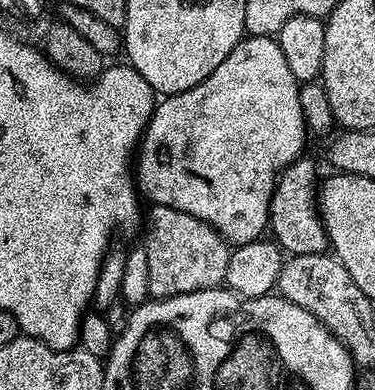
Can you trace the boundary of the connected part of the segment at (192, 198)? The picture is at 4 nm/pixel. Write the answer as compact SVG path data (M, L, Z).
M246 36L235 47L235 51L231 51L231 55L227 55L227 59L223 59L223 63L219 63L219 67L215 67L215 71L211 71L207 79L203 79L203 83L195 83L195 87L187 91L168 94L164 99L156 102L149 126L145 129L145 136L141 139L139 152L135 157L135 180L138 190L146 198L149 196L153 205L175 207L175 211L187 211L187 215L195 215L197 219L203 219L203 223L215 227L215 231L219 231L219 235L225 238L230 246L236 247L262 240L264 233L261 232L269 229L269 208L273 189L277 186L277 178L288 165L306 152L307 128L299 103L299 95L299 83L295 75L291 75L291 67L287 67L287 59L283 59L283 51L277 40L273 37Z

